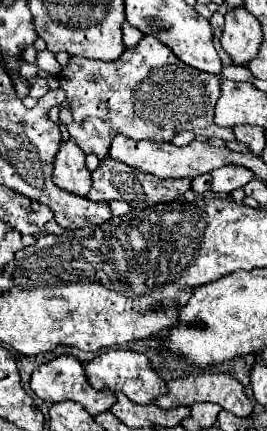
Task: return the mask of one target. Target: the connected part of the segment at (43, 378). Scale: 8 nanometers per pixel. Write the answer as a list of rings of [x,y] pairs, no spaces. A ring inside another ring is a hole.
[[[58,355],[48,363],[42,363],[34,369],[32,379],[30,379],[30,387],[32,391],[46,403],[60,403],[60,401],[76,401],[80,403],[90,415],[98,415],[102,411],[108,411],[112,407],[112,403],[116,401],[112,391],[96,391],[88,385],[82,363],[74,357],[74,355]]]

